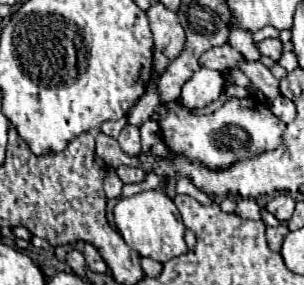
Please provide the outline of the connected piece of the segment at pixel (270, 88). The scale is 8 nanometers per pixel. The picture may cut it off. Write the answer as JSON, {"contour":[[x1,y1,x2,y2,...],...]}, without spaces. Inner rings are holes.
{"contour":[[245,59,237,63,237,67,251,79,253,87,257,91,261,91,267,99,275,99,275,97,281,97,279,95,279,79,275,79,271,75,271,71,261,63,261,61,255,61,255,63,247,63]]}

